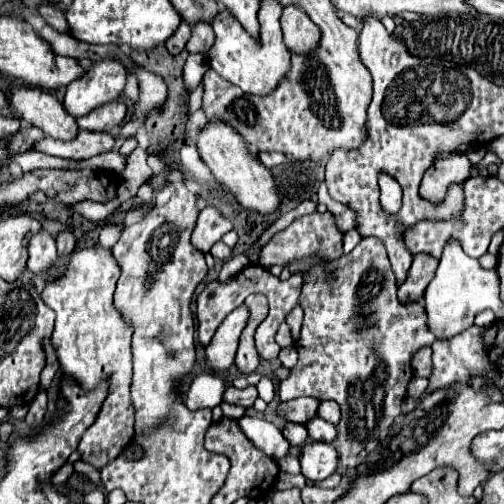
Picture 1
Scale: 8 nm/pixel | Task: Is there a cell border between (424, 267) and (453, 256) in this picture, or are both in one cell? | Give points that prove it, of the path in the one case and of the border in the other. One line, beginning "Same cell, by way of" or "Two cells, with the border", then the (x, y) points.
Two cells, with the border (422, 301), (426, 287), (428, 287), (429, 282), (432, 281), (432, 279), (434, 278), (436, 269), (439, 265), (439, 260)

